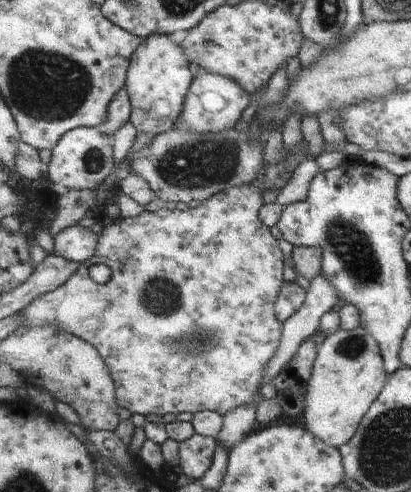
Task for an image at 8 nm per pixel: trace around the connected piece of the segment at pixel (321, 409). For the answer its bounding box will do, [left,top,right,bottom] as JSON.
[302,327,387,449]

